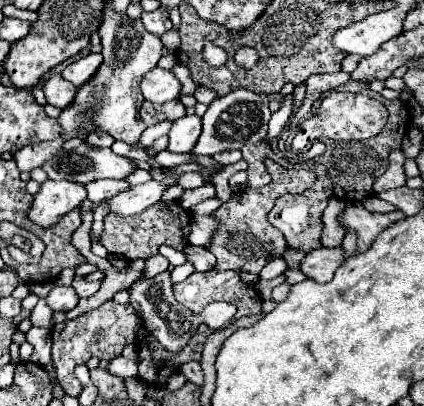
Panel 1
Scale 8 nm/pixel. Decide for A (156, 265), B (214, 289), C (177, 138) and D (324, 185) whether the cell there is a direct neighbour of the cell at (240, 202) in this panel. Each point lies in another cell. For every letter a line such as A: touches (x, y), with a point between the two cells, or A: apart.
A: apart
B: touches (225, 270)
C: apart
D: touches (288, 193)

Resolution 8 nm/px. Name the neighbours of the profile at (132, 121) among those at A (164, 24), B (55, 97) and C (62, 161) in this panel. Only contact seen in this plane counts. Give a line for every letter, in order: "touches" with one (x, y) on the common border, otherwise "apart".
A: touches (148, 30)
B: touches (72, 100)
C: touches (51, 158)

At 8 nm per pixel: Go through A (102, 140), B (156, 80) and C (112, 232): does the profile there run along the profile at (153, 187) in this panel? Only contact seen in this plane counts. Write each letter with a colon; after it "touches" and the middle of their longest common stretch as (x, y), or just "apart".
A: apart
B: apart
C: touches (134, 215)

